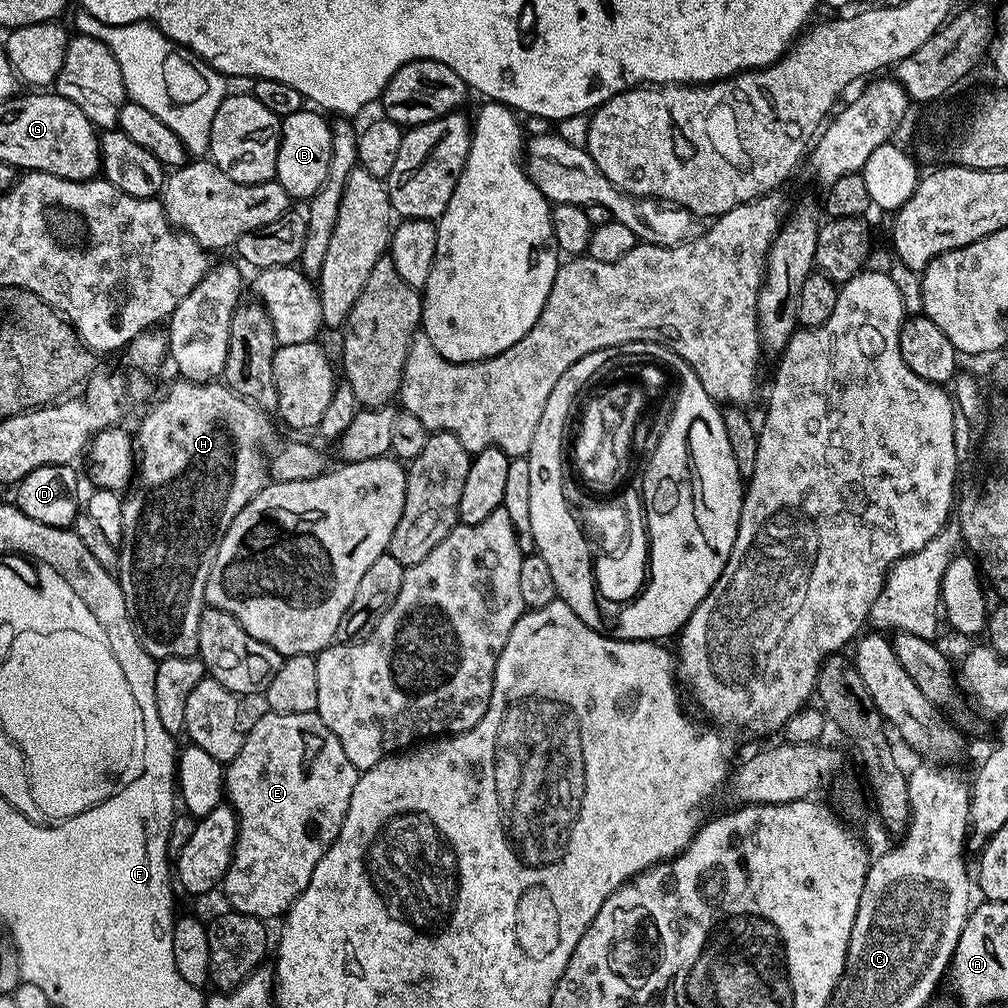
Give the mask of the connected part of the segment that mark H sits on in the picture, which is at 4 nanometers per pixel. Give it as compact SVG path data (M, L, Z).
M176 378L168 388L168 393L145 414L140 420L140 429L134 432L134 448L138 453L138 467L134 472L134 483L130 491L123 497L122 506L122 538L118 545L120 555L120 568L118 579L120 589L126 598L126 610L136 627L136 643L141 644L152 655L153 660L159 662L166 658L186 658L198 653L198 618L206 607L204 591L206 582L210 578L210 570L214 566L214 558L218 554L218 546L234 518L238 518L238 510L254 498L269 483L268 470L269 457L264 456L264 447L272 440L276 428L272 425L273 417L256 408L248 400L234 394L231 388L223 382L201 382L199 380L186 380Z

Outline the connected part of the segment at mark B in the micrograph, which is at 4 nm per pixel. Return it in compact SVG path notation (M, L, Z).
M301 110L280 121L280 145L276 163L276 180L293 200L307 201L326 182L330 170L332 125L319 111Z

